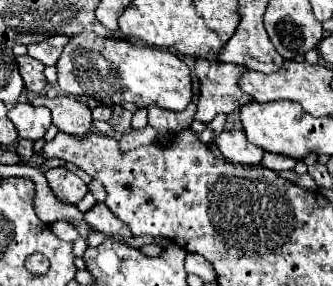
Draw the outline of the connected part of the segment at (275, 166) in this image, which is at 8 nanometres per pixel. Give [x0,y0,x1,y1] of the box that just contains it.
[263,152,297,170]

